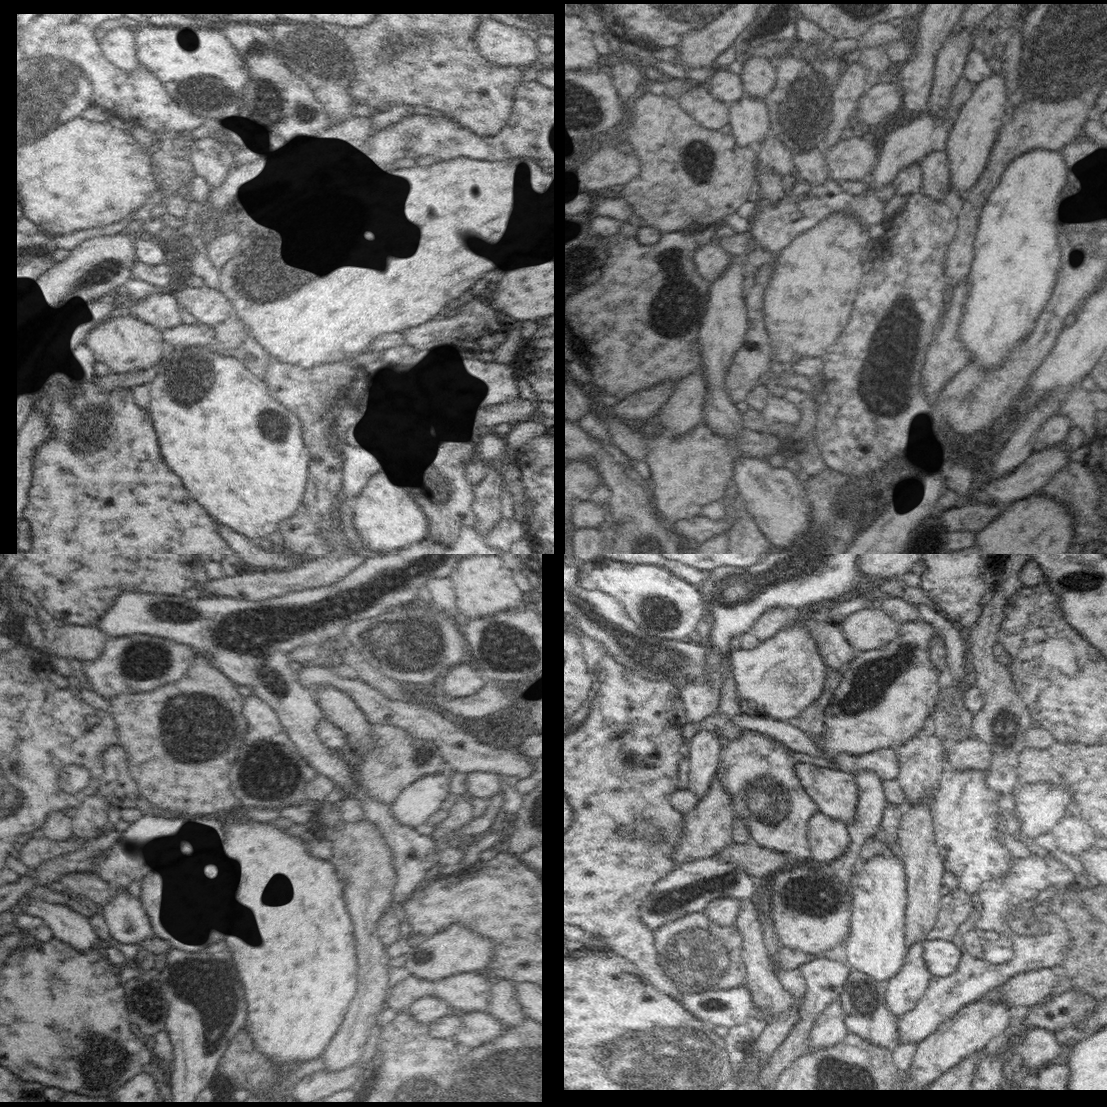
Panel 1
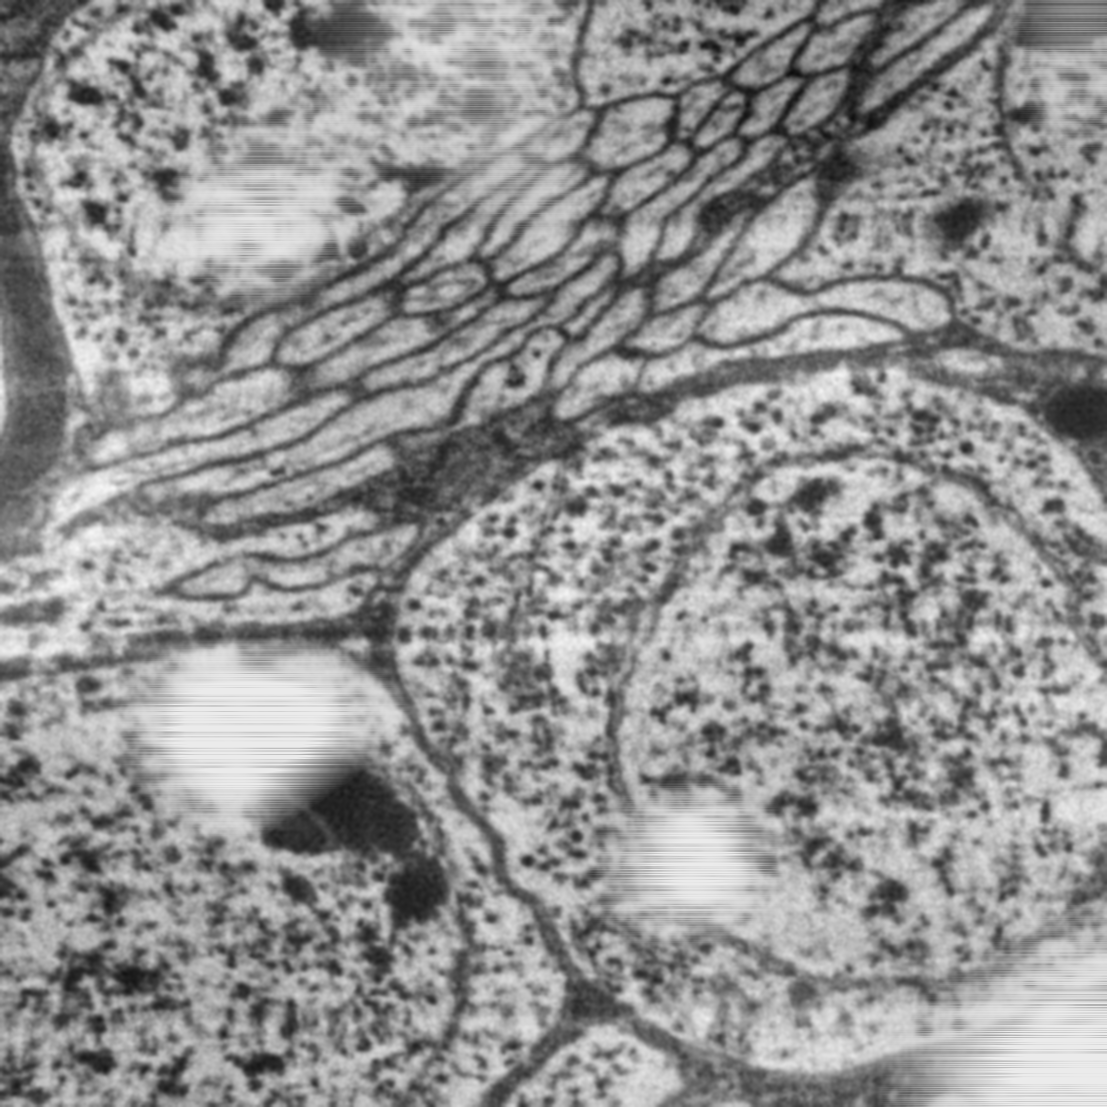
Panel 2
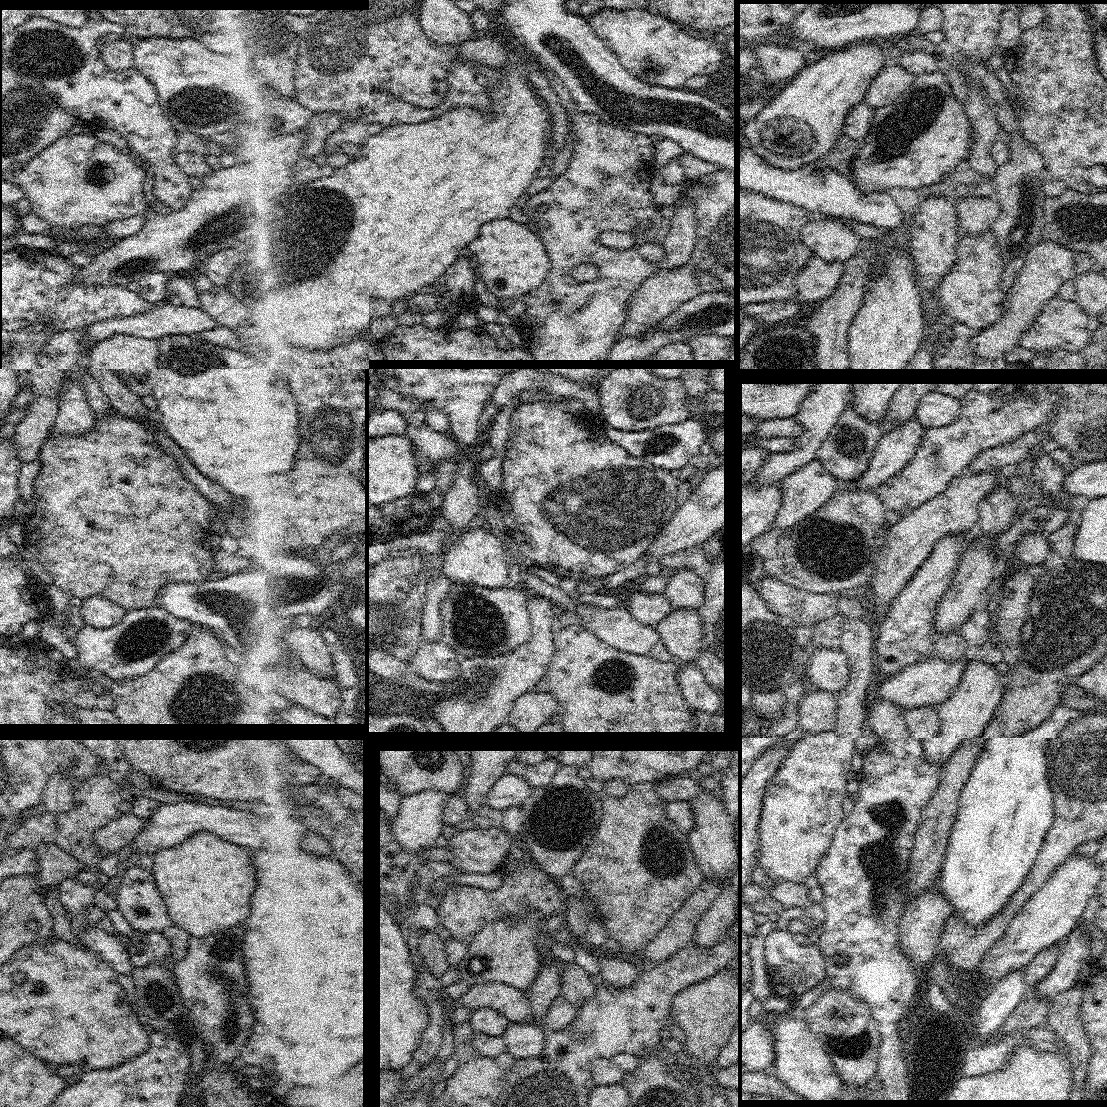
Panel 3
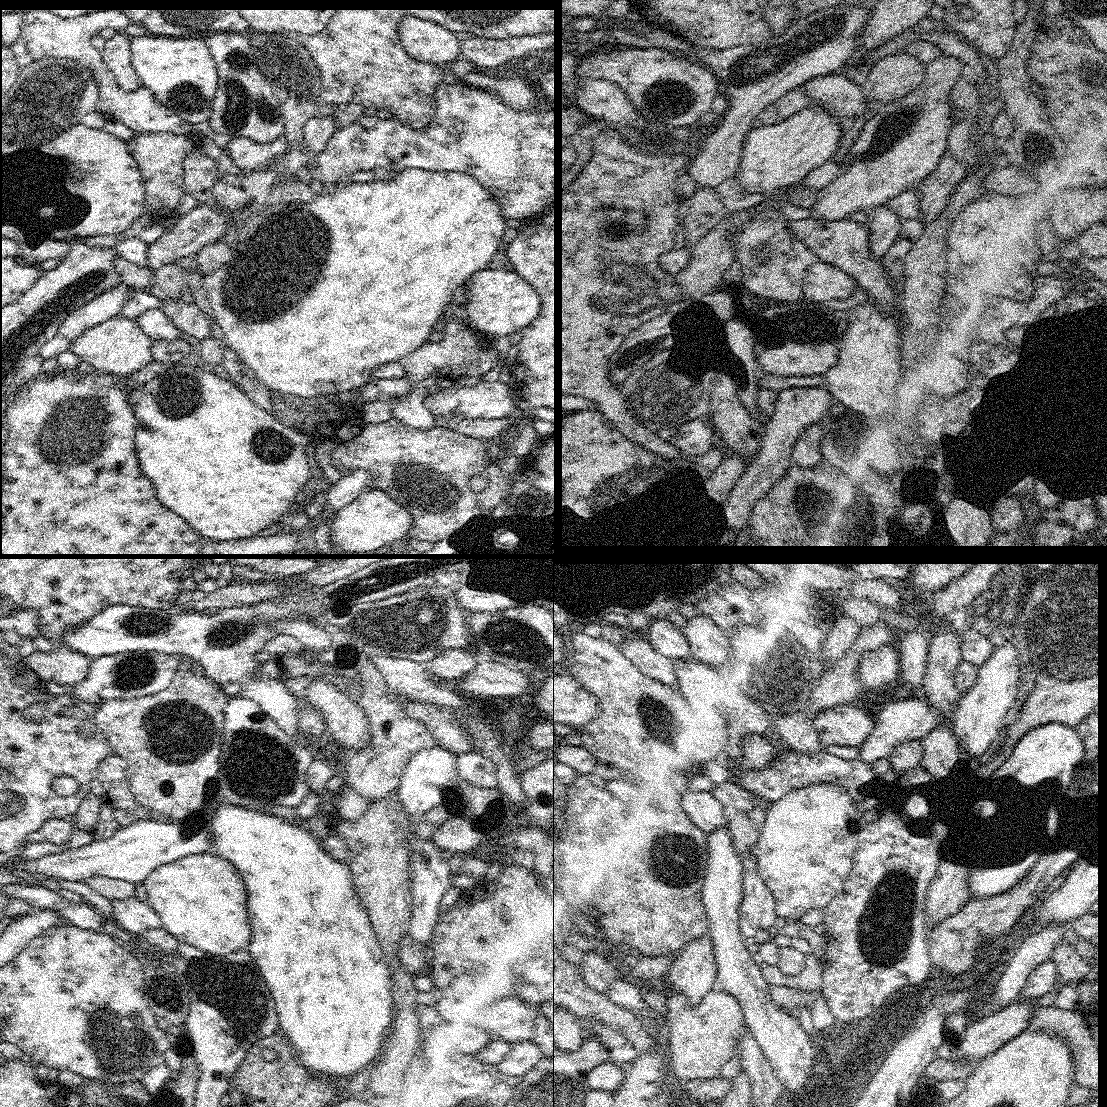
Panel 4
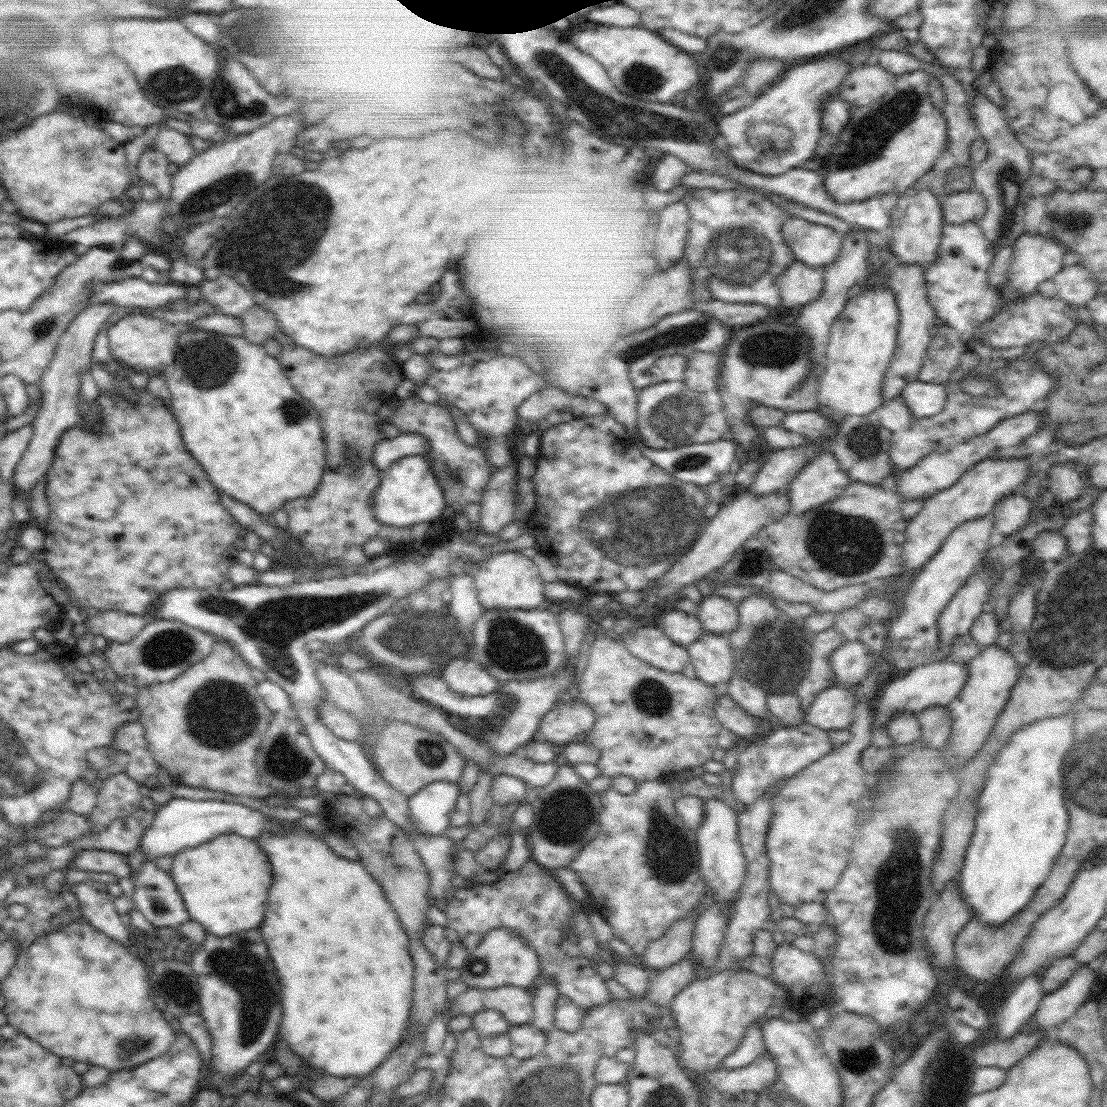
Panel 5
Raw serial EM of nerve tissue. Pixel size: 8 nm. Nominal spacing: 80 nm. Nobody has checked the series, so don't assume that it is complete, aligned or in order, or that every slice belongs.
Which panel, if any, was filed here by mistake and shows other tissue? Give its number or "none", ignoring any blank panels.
2

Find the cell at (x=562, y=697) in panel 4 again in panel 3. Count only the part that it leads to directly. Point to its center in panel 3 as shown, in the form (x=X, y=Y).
(x=531, y=710)

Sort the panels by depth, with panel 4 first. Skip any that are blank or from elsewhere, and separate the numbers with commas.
4, 1, 5, 3

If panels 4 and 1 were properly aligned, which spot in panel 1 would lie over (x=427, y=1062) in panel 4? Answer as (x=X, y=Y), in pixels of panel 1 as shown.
(x=382, y=1017)

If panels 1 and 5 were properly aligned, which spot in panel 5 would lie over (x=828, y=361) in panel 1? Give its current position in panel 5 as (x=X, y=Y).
(x=833, y=908)

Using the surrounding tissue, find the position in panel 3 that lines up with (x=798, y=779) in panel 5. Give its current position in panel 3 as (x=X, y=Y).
(x=785, y=761)

